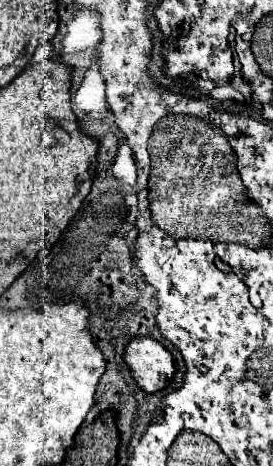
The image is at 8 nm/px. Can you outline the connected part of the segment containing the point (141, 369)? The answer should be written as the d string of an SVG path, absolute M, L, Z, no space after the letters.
M149 337L133 339L127 345L125 363L133 371L135 383L147 393L165 389L177 371L173 355L159 341Z

